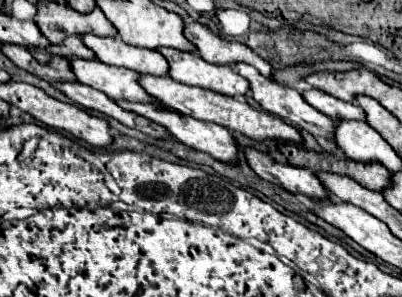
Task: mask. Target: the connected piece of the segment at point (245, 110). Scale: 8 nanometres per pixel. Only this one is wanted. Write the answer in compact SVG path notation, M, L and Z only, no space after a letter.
M140 75L140 85L144 87L144 91L148 91L148 95L152 95L152 99L156 99L158 103L184 113L184 115L192 115L196 119L202 121L212 121L218 123L222 127L228 127L230 131L240 131L252 139L278 139L278 141L292 141L292 143L300 143L300 133L298 129L294 129L292 125L284 123L280 117L270 115L262 109L254 109L250 107L246 101L234 99L234 97L226 97L220 95L216 91L208 91L202 87L192 87L192 85L184 85L180 81L174 81L172 77L154 77L154 75Z

